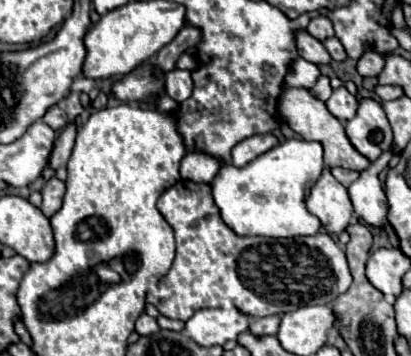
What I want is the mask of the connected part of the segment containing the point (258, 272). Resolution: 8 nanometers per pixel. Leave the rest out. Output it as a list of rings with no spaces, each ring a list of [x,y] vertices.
[[[177,181],[157,201],[157,209],[169,221],[175,231],[177,255],[169,273],[159,281],[157,289],[147,293],[147,301],[169,319],[187,321],[199,309],[221,309],[235,305],[251,317],[283,315],[305,305],[331,305],[351,285],[351,273],[347,267],[345,251],[327,235],[317,233],[313,237],[297,239],[269,239],[269,237],[239,237],[223,225],[219,211],[211,205],[211,187],[207,183]]]

